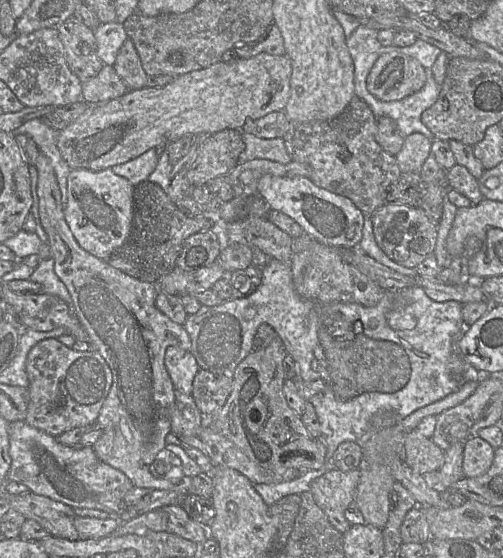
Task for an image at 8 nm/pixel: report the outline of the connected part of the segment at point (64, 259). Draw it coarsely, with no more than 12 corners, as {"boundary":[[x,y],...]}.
{"boundary":[[48,158],[35,167],[54,272],[113,375],[92,446],[135,487],[171,432],[169,346],[189,334],[157,284],[78,245]]}

